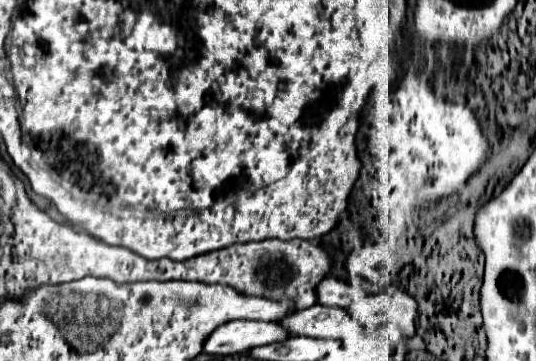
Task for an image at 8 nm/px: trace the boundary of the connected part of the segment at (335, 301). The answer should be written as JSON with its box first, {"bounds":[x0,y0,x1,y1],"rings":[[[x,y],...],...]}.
{"bounds":[318,276,358,306],"rings":[[[328,276],[326,280],[320,282],[320,288],[318,288],[318,304],[324,304],[324,306],[348,306],[352,304],[356,298],[358,298],[358,290],[352,288],[350,284],[342,282],[342,280],[336,280],[332,276]]]}

